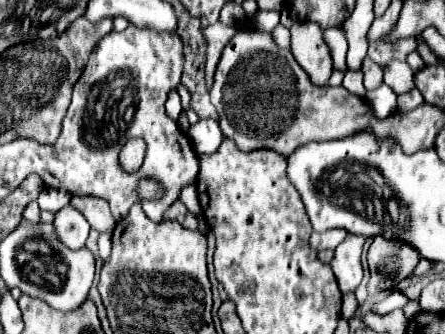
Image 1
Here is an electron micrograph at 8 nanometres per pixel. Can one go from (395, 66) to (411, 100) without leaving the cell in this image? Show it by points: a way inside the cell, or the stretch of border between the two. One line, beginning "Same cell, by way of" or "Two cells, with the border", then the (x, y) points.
Two cells, with the border (398, 97), (400, 95), (406, 94), (407, 92), (410, 92), (415, 87)

